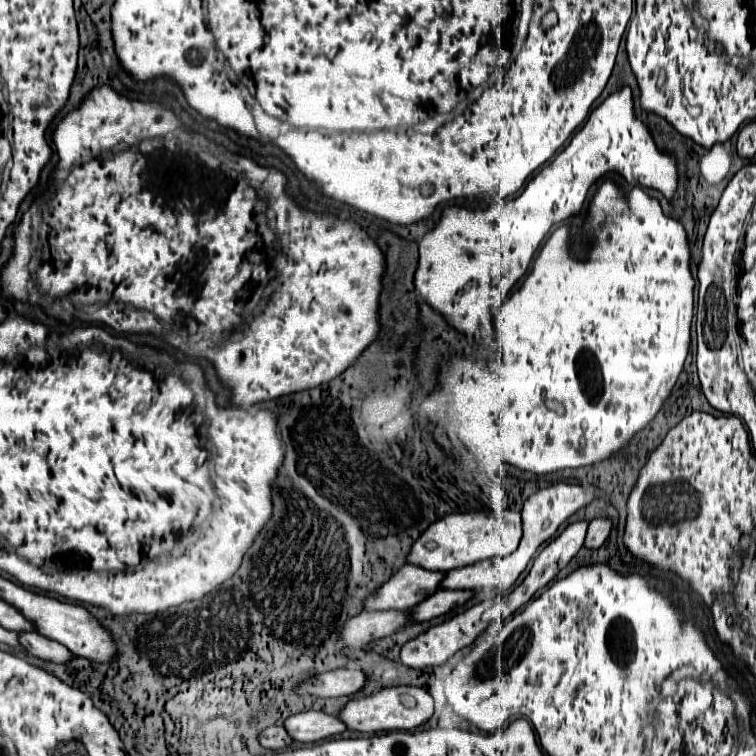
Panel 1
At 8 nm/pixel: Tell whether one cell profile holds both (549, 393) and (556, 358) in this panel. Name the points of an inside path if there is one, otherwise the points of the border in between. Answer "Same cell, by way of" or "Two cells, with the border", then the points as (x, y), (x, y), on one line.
Same cell, by way of (553, 390)

